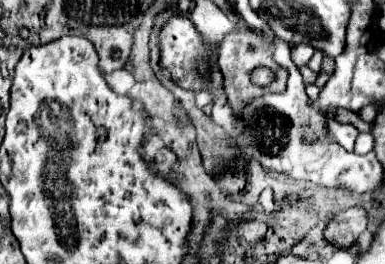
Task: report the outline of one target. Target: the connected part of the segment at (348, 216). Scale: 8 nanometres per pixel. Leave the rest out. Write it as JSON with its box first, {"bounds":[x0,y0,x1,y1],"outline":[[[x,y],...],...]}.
{"bounds":[326,206,368,248],"outline":[[[352,206],[350,210],[336,216],[328,224],[326,240],[338,248],[348,248],[358,240],[358,236],[366,230],[366,226],[368,226],[366,210],[360,206]]]}

